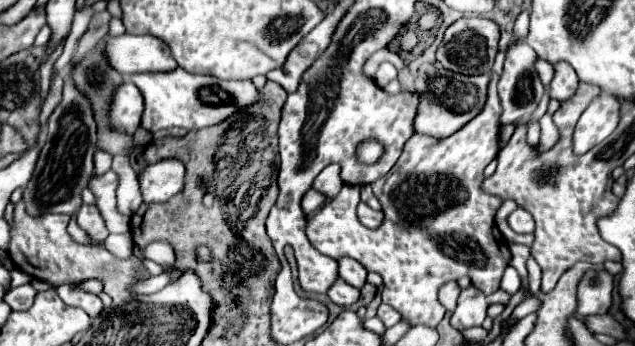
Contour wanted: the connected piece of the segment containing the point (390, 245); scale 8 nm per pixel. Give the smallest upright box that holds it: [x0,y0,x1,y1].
[306,52,510,328]

